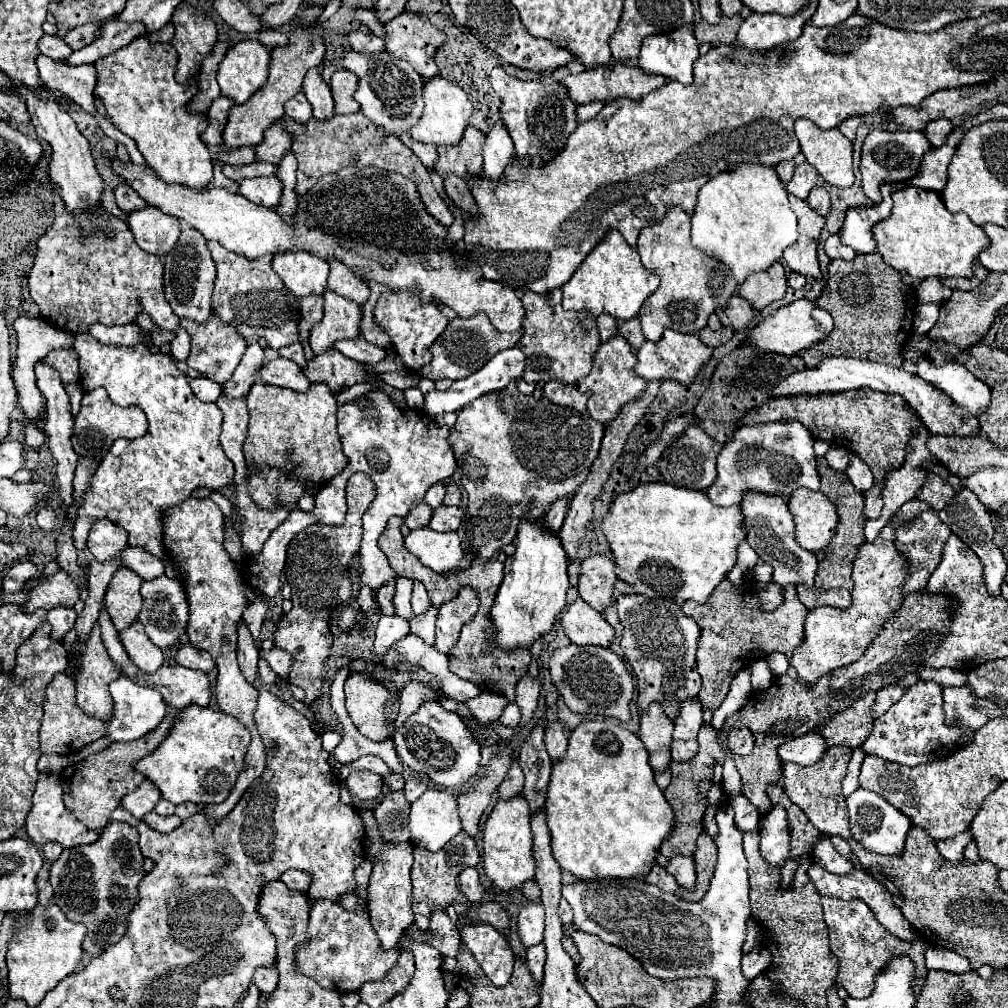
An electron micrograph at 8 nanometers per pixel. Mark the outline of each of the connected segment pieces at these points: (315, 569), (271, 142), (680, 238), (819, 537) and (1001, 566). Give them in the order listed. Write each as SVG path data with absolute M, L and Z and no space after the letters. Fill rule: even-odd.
M355 472L347 482L347 518L345 524L339 528L311 524L301 530L289 544L287 550L287 566L285 576L291 586L291 602L293 608L287 612L275 632L275 646L289 652L295 658L291 666L289 678L291 682L305 691L305 702L312 702L320 695L325 676L327 676L327 658L333 646L333 632L327 618L331 618L331 606L347 604L351 600L351 576L347 574L347 566L359 552L361 546L361 516L369 508L375 498L375 484L373 480L363 474ZM317 672L319 678L313 680L311 674Z
M277 122L265 132L265 140L263 140L263 144L255 146L255 152L257 152L259 160L279 164L283 160L283 156L287 152L291 152L291 144L293 144L293 136L285 130L283 122Z
M673 208L663 222L643 228L639 234L637 250L641 262L661 280L659 288L653 292L653 296L649 296L639 312L639 322L649 342L659 342L665 328L683 334L697 334L707 326L709 316L719 308L725 308L725 304L737 290L737 282L733 280L729 268L705 254L699 254L697 248L693 248L689 240L689 224L691 216L681 208Z
M799 488L799 492L793 492L789 498L789 510L797 524L795 536L799 546L811 552L827 548L839 524L837 506L825 498L823 492Z
M963 488L959 494L955 494L949 504L939 512L939 518L951 528L953 534L957 534L983 562L985 566L985 586L989 592L993 592L995 596L1001 594L1001 584L1005 582L1005 572L1007 572L1007 562L1005 556L1001 554L1001 550L993 544L993 524L991 524L991 516L987 512L987 508L977 500L977 496L973 496L973 492L969 492L967 488Z

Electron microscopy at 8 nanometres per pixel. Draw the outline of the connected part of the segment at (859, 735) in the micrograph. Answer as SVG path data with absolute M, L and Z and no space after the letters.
M869 692L869 696L857 700L845 712L839 712L833 720L827 720L819 730L827 738L827 744L829 746L845 744L849 748L861 746L863 740L873 730L873 720L875 720L871 716L873 704L875 704L875 692Z

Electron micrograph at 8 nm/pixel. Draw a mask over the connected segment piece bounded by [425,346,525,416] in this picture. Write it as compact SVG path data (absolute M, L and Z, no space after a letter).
M513 346L513 348L509 348L505 352L499 352L497 356L493 356L493 360L489 360L489 364L485 364L485 368L473 372L473 376L453 382L453 386L449 390L445 390L445 392L439 392L439 390L429 392L425 396L425 412L429 412L431 416L437 416L441 412L457 412L465 404L477 400L483 394L489 394L489 392L495 392L495 390L503 390L511 380L521 378L523 370L525 370L525 354L521 352L519 346Z

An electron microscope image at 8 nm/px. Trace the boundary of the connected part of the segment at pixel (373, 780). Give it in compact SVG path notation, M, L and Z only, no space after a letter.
M359 770L353 772L347 780L341 782L353 798L379 798L383 792L383 780L379 774L367 772L367 770Z

